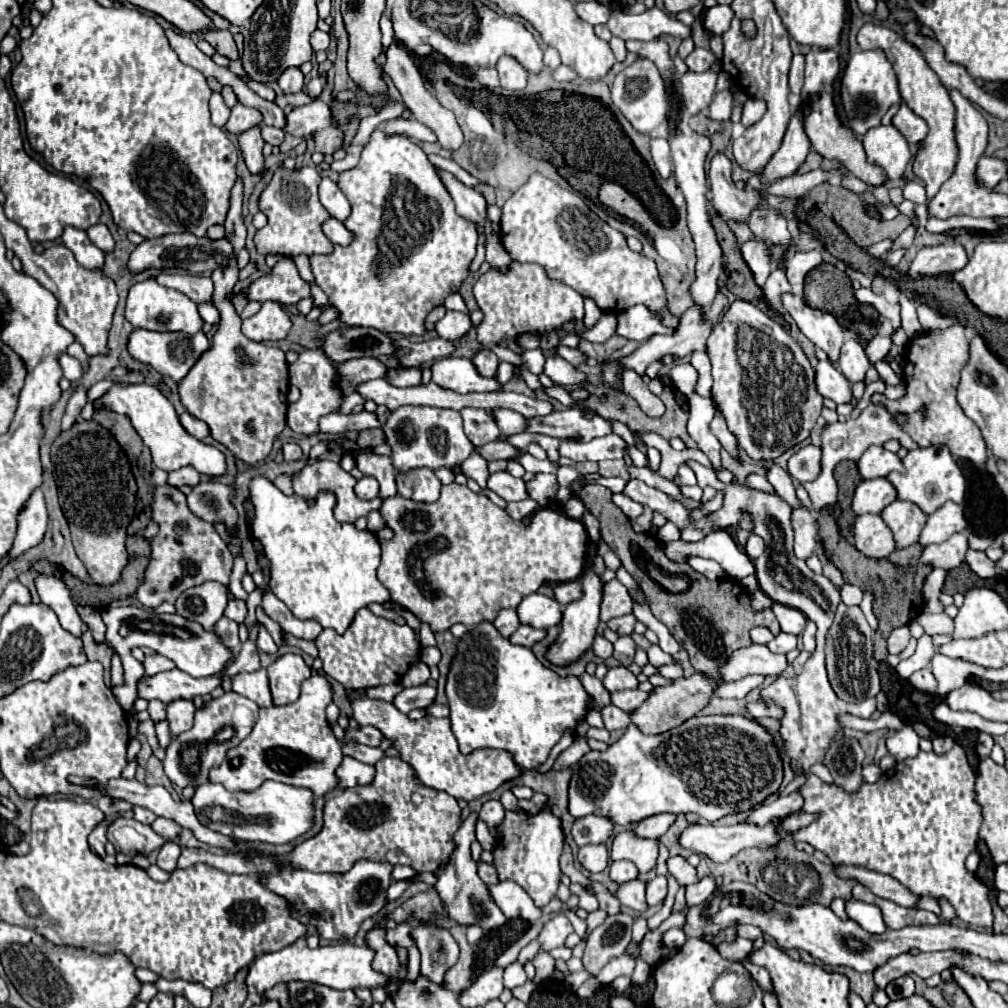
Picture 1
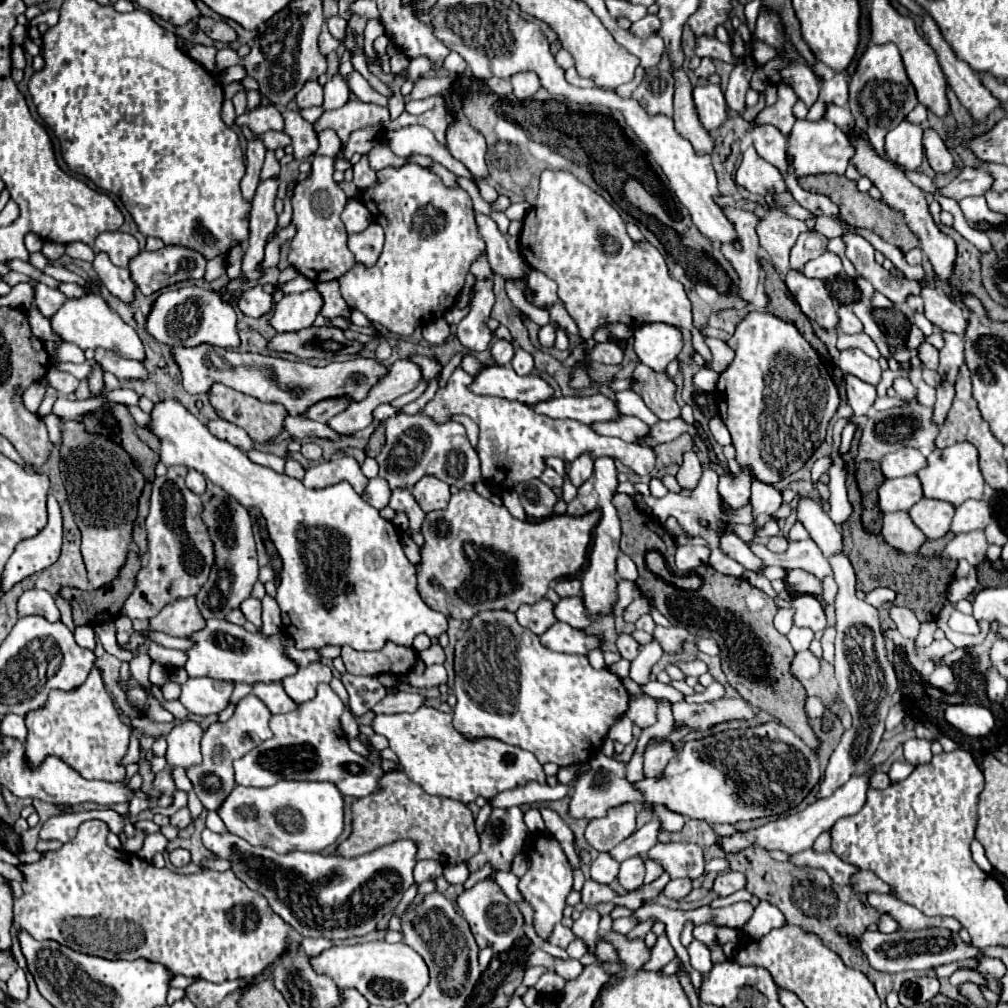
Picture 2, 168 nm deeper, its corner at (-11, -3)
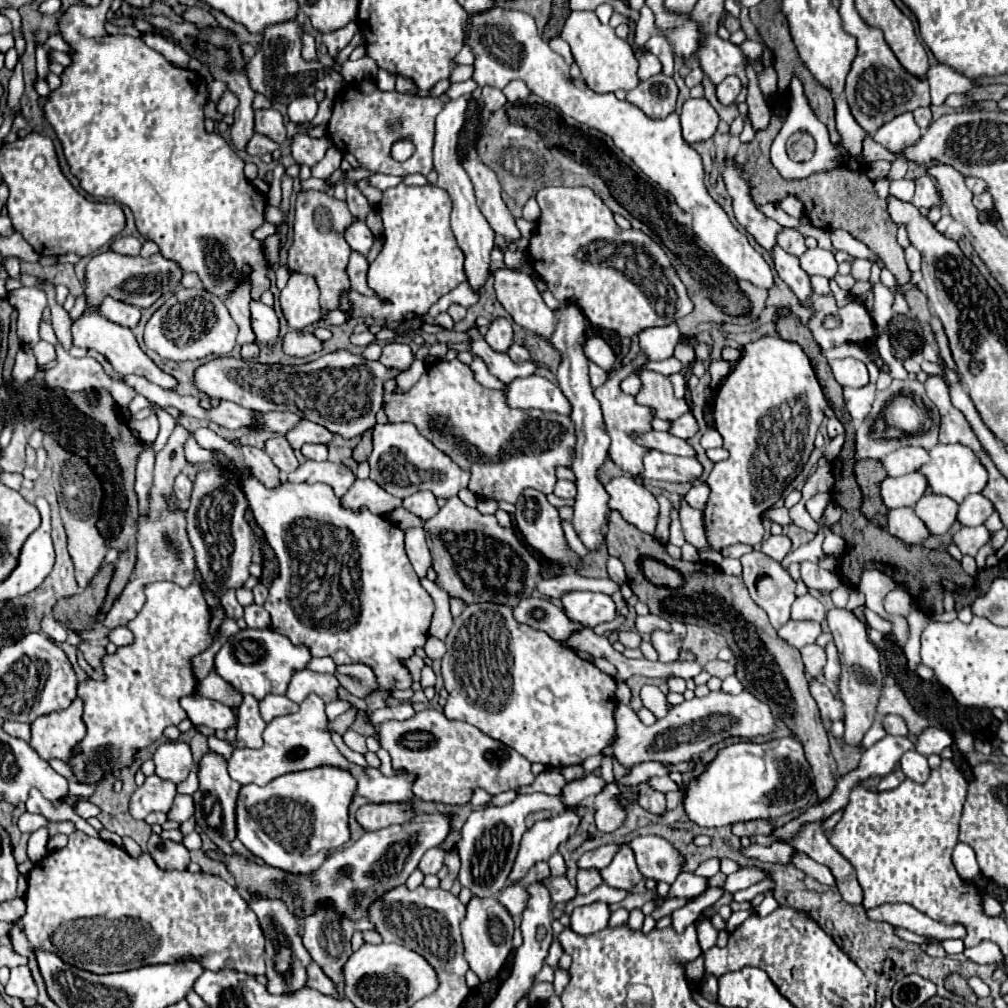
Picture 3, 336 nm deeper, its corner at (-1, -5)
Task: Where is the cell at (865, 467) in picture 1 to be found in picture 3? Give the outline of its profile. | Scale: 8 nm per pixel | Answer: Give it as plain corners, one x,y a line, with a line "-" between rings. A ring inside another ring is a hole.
901,447
883,459
883,467
889,477
913,473
925,463
929,463
929,453
921,447

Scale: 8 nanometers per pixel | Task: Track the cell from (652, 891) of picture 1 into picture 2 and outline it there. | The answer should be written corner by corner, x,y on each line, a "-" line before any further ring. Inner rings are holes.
689,877
671,879
663,891
665,891
665,895
671,897
671,899
683,899
683,897
687,897
687,895
693,891
693,885
691,885
691,879
689,879

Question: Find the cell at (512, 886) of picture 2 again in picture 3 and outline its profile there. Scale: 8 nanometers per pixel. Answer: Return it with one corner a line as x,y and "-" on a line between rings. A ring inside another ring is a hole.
509,883
507,887
503,887
503,891
499,891
497,899
515,917
515,915
521,915
523,913
525,901
527,901
527,893
525,893
525,887
521,887
519,883

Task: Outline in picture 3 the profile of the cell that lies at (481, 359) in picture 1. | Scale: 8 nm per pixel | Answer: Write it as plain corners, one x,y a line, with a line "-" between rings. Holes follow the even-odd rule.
495,319
491,325
489,325
489,331
485,335
485,341
489,343
489,347
493,351
499,351
499,353
505,353
511,343
513,343
513,329
511,329
511,323
507,319

